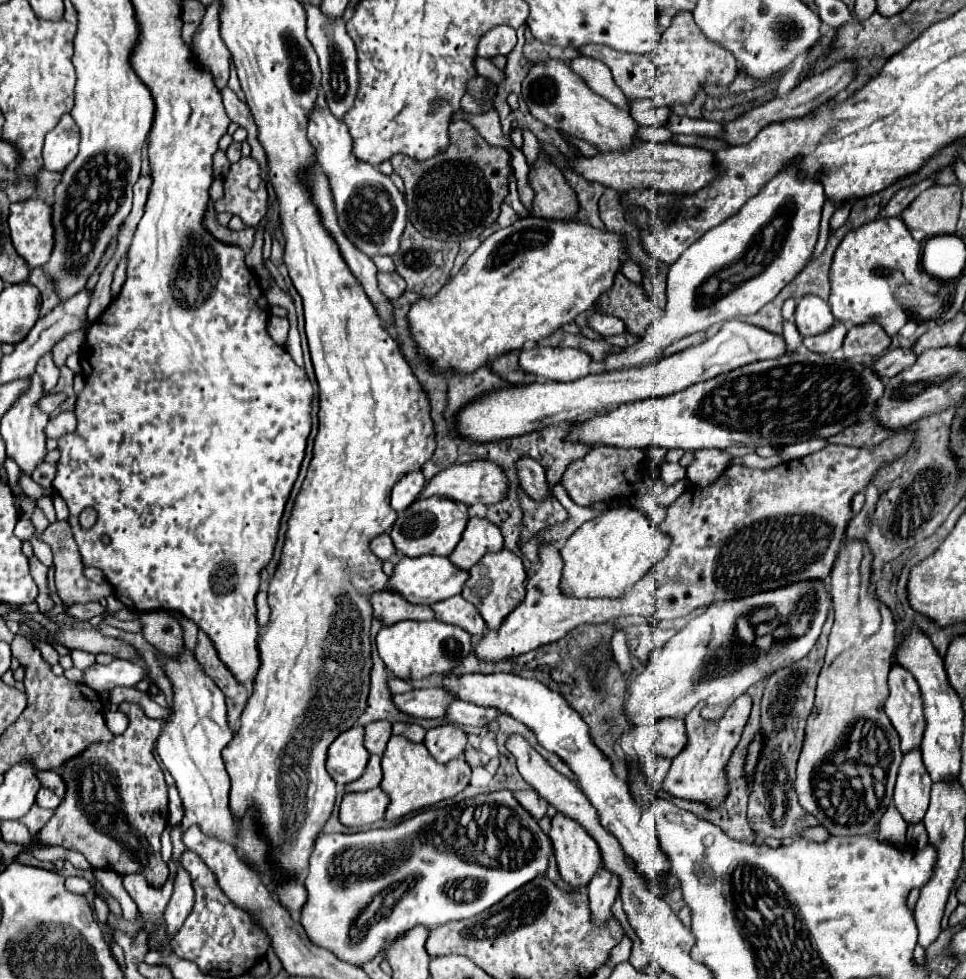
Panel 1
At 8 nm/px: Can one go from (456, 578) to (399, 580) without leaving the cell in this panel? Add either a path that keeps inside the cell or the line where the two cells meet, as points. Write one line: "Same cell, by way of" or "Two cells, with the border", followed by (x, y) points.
Same cell, by way of (454, 581), (441, 587)

